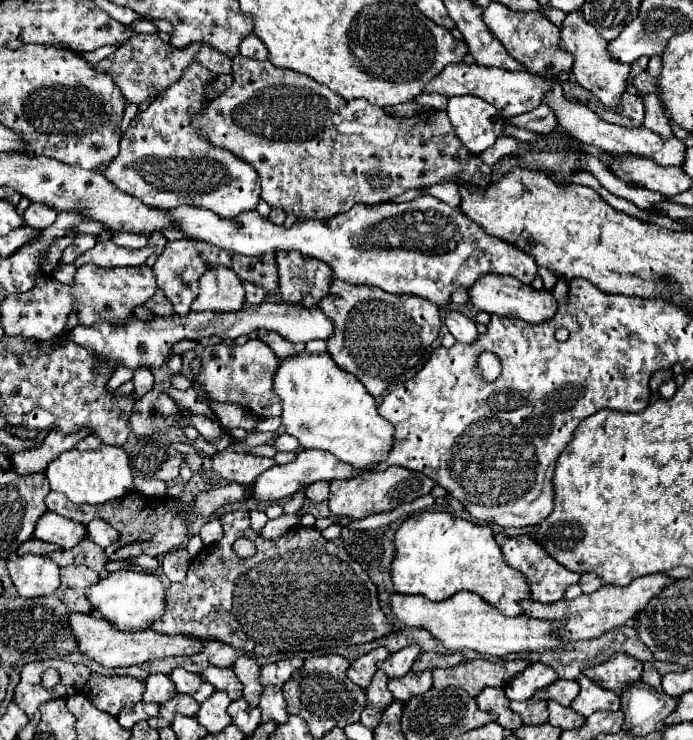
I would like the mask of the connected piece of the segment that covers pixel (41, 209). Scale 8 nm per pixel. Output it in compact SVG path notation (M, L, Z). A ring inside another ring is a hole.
M30 203L30 207L24 211L24 221L30 225L30 227L36 227L36 229L46 229L48 225L54 223L58 211L52 209L50 205L44 205L44 203Z

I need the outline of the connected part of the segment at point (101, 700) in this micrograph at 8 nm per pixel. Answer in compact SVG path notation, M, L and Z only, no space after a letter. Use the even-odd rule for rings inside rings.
M92 673L86 681L86 697L90 703L110 715L118 715L122 707L132 707L142 701L144 683L136 677L106 677Z

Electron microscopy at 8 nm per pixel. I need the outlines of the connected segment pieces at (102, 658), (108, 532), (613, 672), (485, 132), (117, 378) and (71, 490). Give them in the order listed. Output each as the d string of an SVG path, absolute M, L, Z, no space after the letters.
M72 615L70 617L72 631L80 643L80 651L98 661L104 667L130 667L148 663L154 659L164 657L176 657L176 655L192 655L200 653L204 649L204 641L188 635L162 635L152 629L132 633L132 631L120 631L106 619L94 619L92 615Z
M94 519L94 521L90 521L88 525L86 525L86 529L88 529L88 539L90 541L94 541L98 547L102 547L102 549L106 549L112 541L116 541L116 537L118 537L118 533L116 533L116 529L110 525L110 523L106 523L104 519Z
M618 653L610 661L584 671L584 675L590 677L598 687L614 691L618 695L624 685L640 679L640 673L642 673L642 661L626 653Z
M472 95L450 97L446 113L456 137L468 147L470 153L482 153L484 149L492 147L504 123L492 105Z
M118 367L112 375L106 386L109 392L115 391L119 386L133 378L132 370L126 367Z
M100 447L96 451L78 451L70 449L58 455L46 467L46 477L50 489L56 493L64 493L72 503L88 503L98 505L112 499L118 499L132 491L132 471L128 455L120 447Z

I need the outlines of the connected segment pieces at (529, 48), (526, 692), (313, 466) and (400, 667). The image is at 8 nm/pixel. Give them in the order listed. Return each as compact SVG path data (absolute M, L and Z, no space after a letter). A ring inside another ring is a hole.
M490 1L490 5L482 11L482 21L496 35L496 39L502 41L506 51L516 61L520 61L530 73L558 75L560 71L568 71L572 67L572 57L560 51L558 47L560 29L550 19L546 19L540 11L512 11L506 5L500 5L498 1Z
M532 663L528 665L528 669L518 673L512 681L508 681L504 691L510 701L526 701L534 695L536 689L544 689L552 685L556 679L558 675L552 667L542 665L542 663Z
M302 449L294 461L286 463L286 465L274 465L270 469L266 469L264 473L260 473L256 477L254 483L250 483L250 499L258 501L258 503L274 503L276 499L282 497L290 497L296 491L304 489L310 483L316 481L330 481L330 479L348 479L348 477L356 477L360 475L360 471L352 469L350 465L340 463L336 457L332 457L332 453L322 451L322 449Z
M408 645L398 653L392 653L386 661L382 661L378 667L388 675L388 677L404 677L410 669L412 663L416 661L416 657L420 655L420 647L418 645Z

